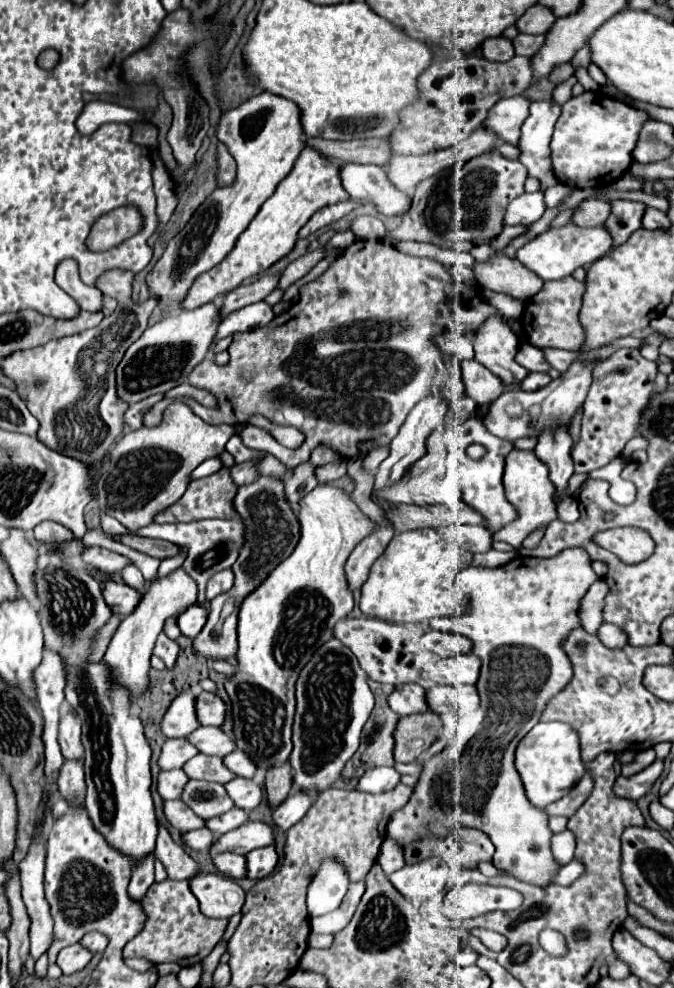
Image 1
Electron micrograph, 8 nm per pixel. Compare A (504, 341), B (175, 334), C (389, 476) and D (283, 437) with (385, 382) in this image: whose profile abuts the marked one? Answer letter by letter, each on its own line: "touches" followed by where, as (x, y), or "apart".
A: touches (503, 320)
B: touches (193, 368)
C: touches (413, 407)
D: touches (294, 427)

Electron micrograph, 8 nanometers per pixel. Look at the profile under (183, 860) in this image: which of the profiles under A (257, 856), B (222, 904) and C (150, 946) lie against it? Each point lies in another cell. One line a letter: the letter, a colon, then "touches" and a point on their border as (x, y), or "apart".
A: apart
B: touches (193, 875)
C: touches (177, 879)

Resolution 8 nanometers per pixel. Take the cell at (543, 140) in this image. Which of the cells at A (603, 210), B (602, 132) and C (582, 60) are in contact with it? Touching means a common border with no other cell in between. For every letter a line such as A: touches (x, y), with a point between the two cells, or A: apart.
A: apart
B: touches (549, 146)
C: apart

